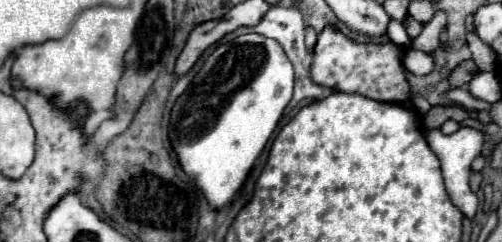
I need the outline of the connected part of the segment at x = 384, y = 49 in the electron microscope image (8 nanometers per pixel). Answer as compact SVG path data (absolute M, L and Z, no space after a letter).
M325 27L317 37L313 53L311 79L317 85L331 87L343 93L359 93L375 101L405 101L409 97L409 85L403 75L403 65L397 53L397 45L361 45L347 39L335 27Z

